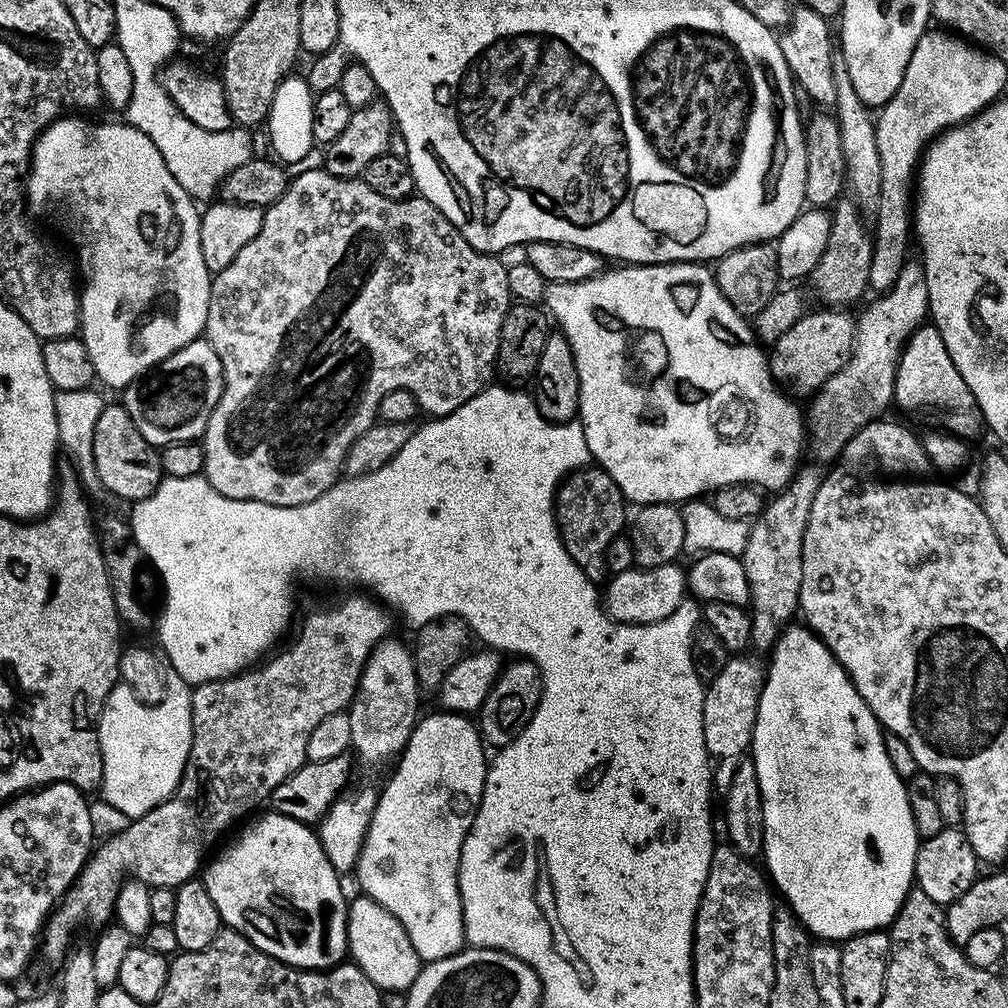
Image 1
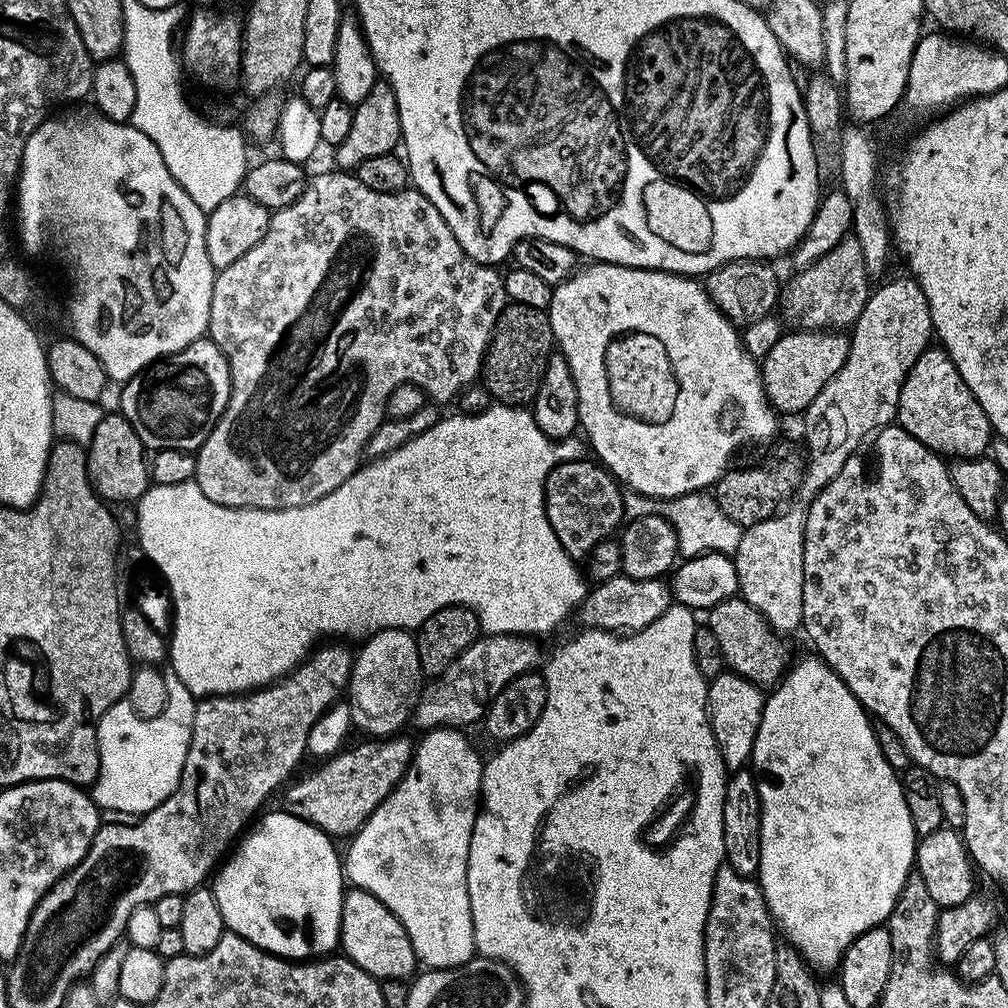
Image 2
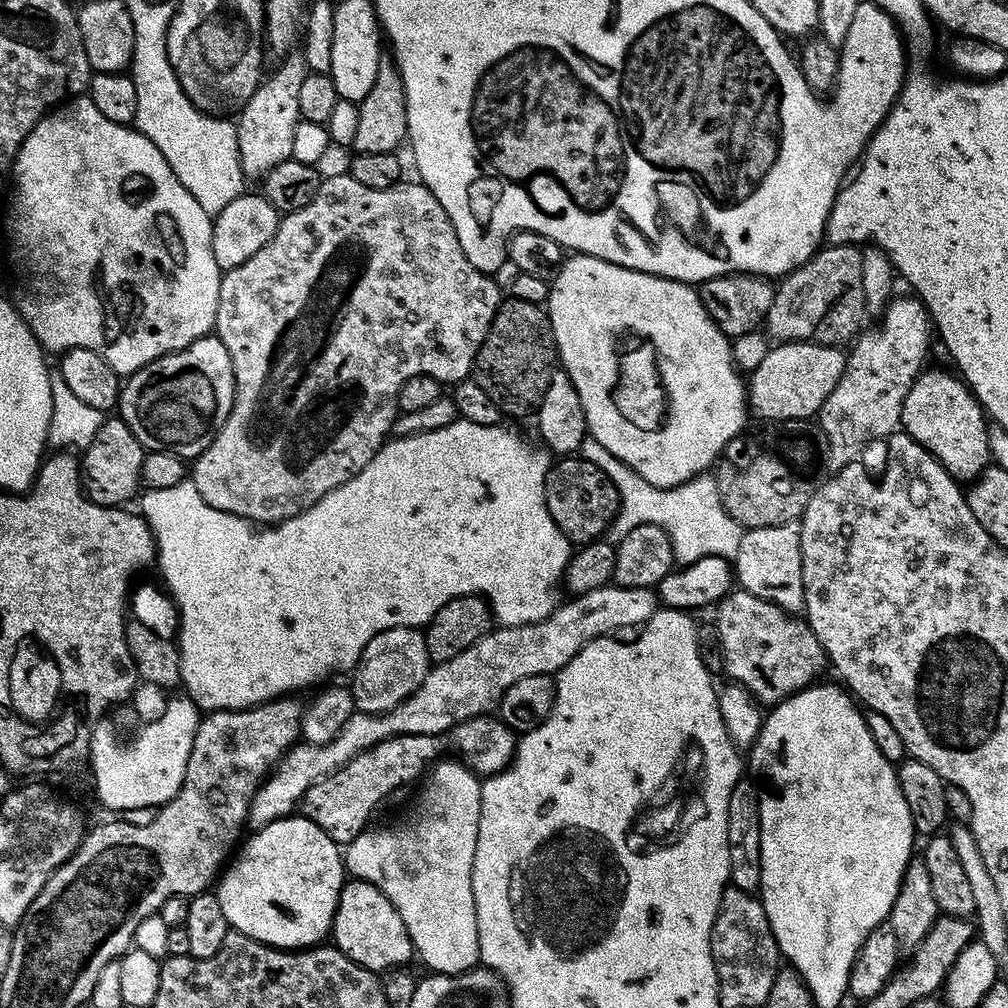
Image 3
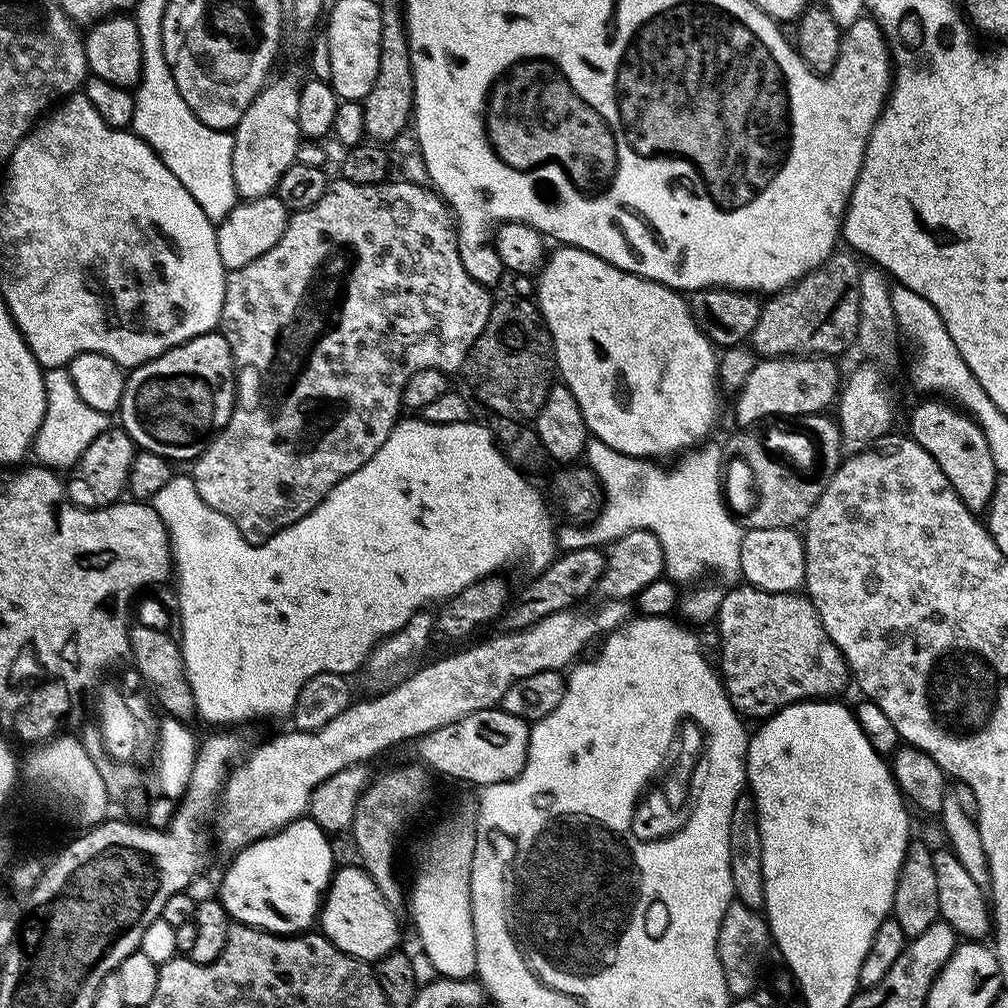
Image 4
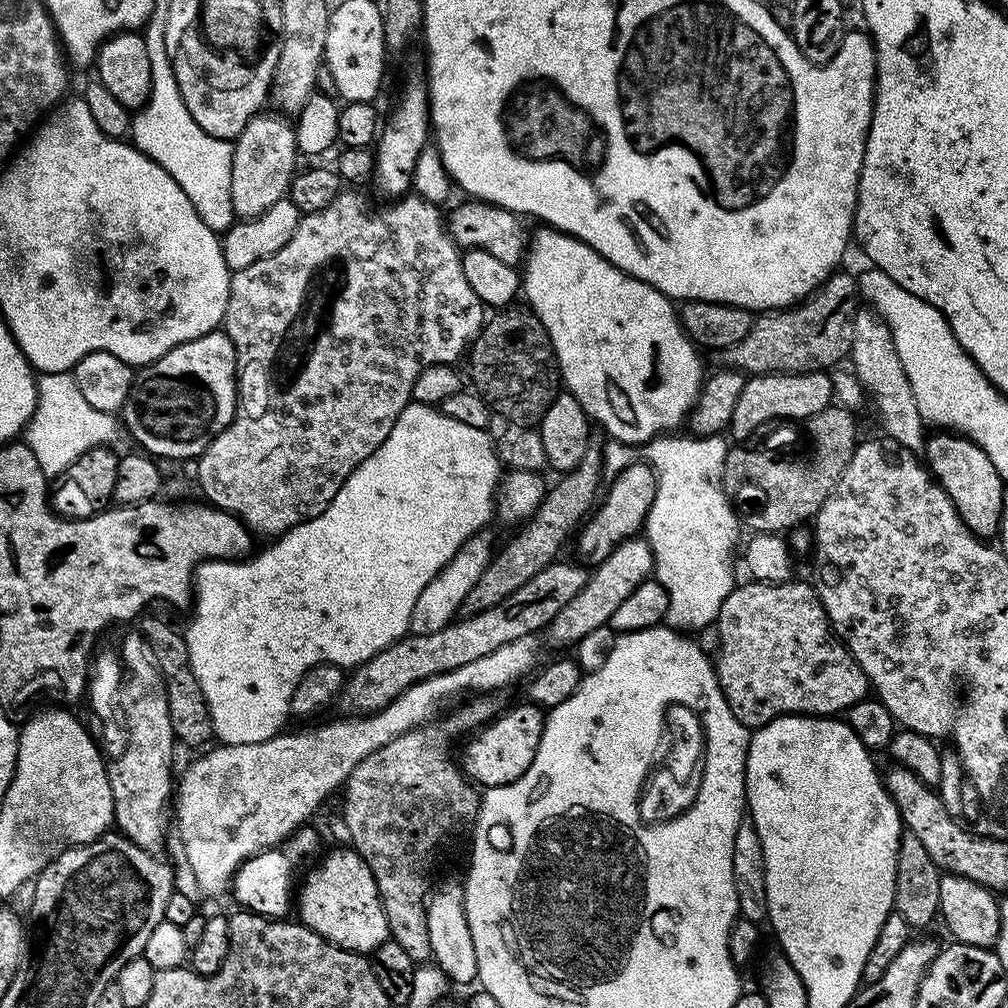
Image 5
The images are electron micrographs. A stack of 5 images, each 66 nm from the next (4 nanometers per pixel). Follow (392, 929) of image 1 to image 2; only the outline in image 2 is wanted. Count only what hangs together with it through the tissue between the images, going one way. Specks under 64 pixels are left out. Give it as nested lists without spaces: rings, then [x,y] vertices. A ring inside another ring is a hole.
[[[352,888],[344,893],[340,948],[349,960],[354,961],[359,968],[366,970],[381,982],[385,980],[407,981],[418,968],[414,946],[402,922],[398,922],[396,915],[385,904],[378,902],[374,894],[361,888]]]

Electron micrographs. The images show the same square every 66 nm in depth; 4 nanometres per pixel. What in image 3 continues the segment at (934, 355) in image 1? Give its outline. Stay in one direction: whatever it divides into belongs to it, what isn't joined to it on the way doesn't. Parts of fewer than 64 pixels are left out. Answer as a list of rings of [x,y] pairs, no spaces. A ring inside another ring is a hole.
[[[930,368],[921,371],[906,394],[900,428],[903,435],[921,444],[956,481],[971,482],[992,460],[992,447],[988,445],[989,421],[968,385],[955,371]]]

